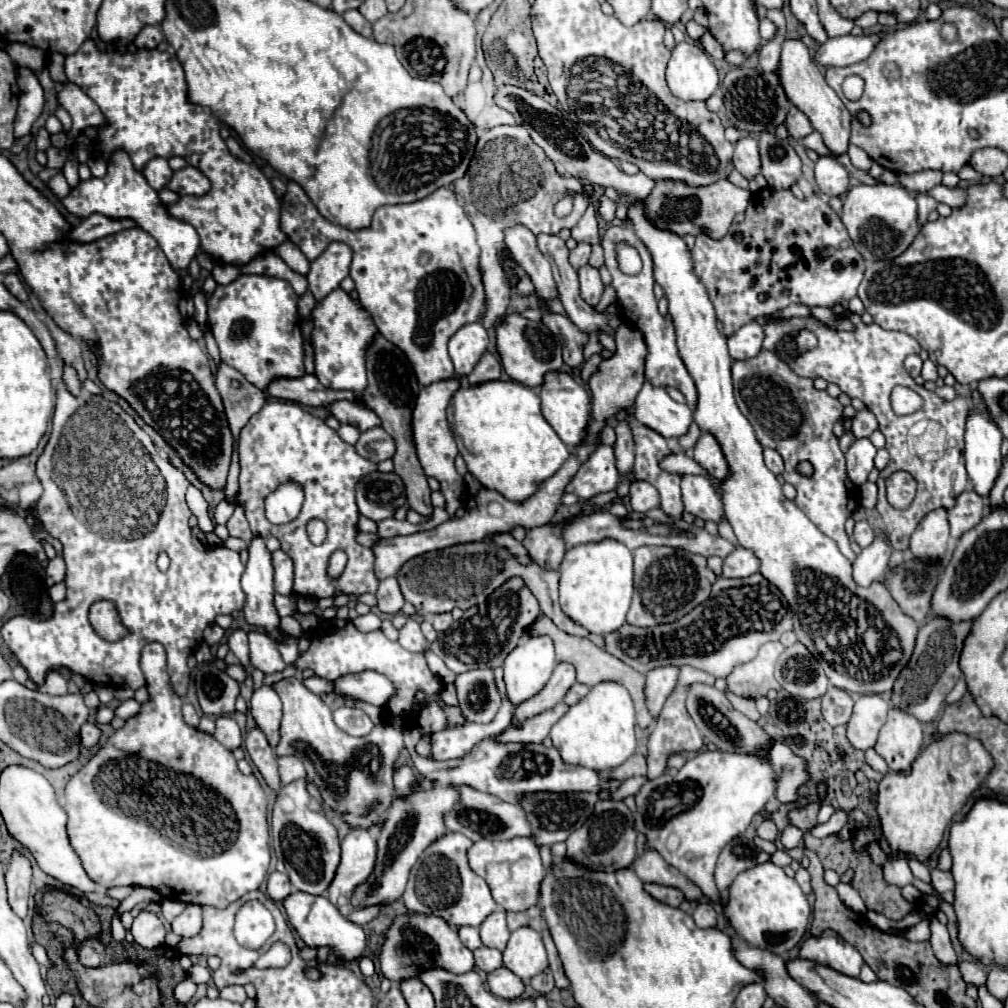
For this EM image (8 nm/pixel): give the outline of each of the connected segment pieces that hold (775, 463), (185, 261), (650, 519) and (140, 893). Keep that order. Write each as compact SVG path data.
M765 448L763 454L765 454L765 464L767 464L767 468L769 468L773 474L781 474L781 472L783 472L783 460L781 460L779 452L777 452L777 450L771 450L771 448Z
M113 152L113 156L107 162L107 174L103 178L91 178L87 182L79 182L69 196L63 198L63 206L79 218L87 218L95 212L105 214L109 218L133 218L137 226L141 226L145 232L149 232L173 264L173 268L183 270L189 266L189 262L195 258L195 254L201 250L199 234L197 230L175 216L169 214L167 206L159 200L159 194L149 186L145 176L133 168L127 152Z
M599 508L595 512L589 512L589 514L583 514L583 516L575 516L571 518L571 522L563 528L563 542L565 542L565 548L575 548L579 544L589 544L589 542L601 542L605 538L613 538L621 544L625 544L629 550L635 550L639 546L673 546L673 548L683 548L683 550L689 550L693 554L701 554L701 556L729 556L729 552L735 550L735 546L731 542L727 542L725 538L721 536L711 536L707 534L705 528L699 528L699 526L693 526L693 524L687 524L685 520L671 520L663 510L655 508L655 510L649 510L645 514L639 514L639 512L633 512L633 526L629 522L629 518L617 518L613 516L607 508Z
M139 886L139 888L135 888L135 890L133 890L133 892L131 892L131 894L129 894L121 904L119 904L119 908L115 910L115 914L121 918L121 914L123 914L123 912L133 910L139 902L143 902L143 900L147 900L147 898L151 900L151 896L155 898L155 892L153 892L151 888L141 888L141 886Z

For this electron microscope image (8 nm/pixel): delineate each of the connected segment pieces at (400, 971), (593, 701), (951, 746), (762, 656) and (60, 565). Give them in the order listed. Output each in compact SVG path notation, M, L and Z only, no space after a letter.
M405 912L393 918L379 952L379 970L391 982L417 978L429 968L443 968L453 974L465 974L473 970L473 966L473 952L461 944L455 926L441 920L441 916L425 916L417 912Z
M601 682L551 728L553 746L559 750L565 764L607 772L621 766L635 754L635 710L629 692L615 682Z
M955 732L937 736L913 762L913 772L909 776L887 772L877 788L877 814L891 850L913 854L915 860L927 864L939 848L951 818L963 810L965 802L983 784L991 770L993 758L983 744Z
M767 642L761 646L755 660L737 666L727 676L729 690L747 698L763 698L769 690L781 690L775 680L775 662L783 650L785 646L781 642Z
M57 554L53 560L49 560L49 566L47 566L47 586L53 586L57 582L63 582L65 580L65 562L63 562L63 556Z

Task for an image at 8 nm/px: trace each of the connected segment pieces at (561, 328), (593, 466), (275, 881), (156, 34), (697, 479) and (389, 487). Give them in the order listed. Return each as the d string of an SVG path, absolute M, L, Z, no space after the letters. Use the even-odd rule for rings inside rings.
M549 312L545 316L545 326L563 342L563 360L569 368L577 368L585 362L583 348L589 342L589 334L579 330L567 316Z
M599 444L589 460L579 468L565 492L575 492L579 498L589 500L597 494L617 488L619 472L615 468L615 454L611 446Z
M273 872L267 880L267 894L279 902L283 898L287 898L289 894L293 892L293 886L291 886L291 880L287 874L281 874L281 872Z
M145 26L139 36L135 38L135 46L137 48L147 48L147 50L153 50L159 46L159 42L163 40L163 32L157 28L157 26Z
M683 476L681 492L685 512L703 520L713 520L717 524L721 522L723 502L707 476Z
M371 472L357 482L359 512L375 522L393 518L395 510L401 508L405 502L405 486L395 472Z

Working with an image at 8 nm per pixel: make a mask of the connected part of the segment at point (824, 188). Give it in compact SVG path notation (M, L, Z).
M821 156L815 162L817 186L827 196L841 196L849 188L849 172L833 156Z

